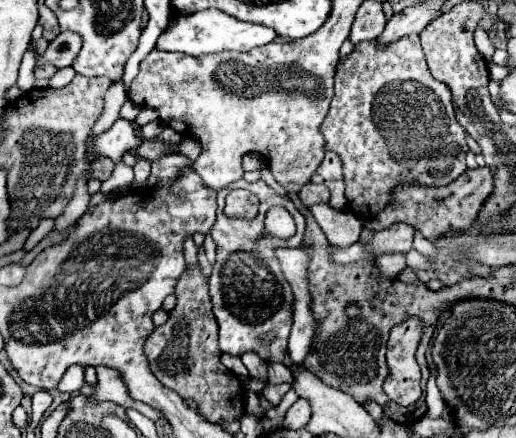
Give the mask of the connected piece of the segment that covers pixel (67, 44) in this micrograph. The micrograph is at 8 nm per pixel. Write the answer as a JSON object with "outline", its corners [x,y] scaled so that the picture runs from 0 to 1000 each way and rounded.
{"outline":[[[122,71],[107,94],[95,98],[91,116],[76,130],[76,144],[103,144],[107,153],[138,153],[153,116],[157,116],[157,80],[141,71]]]}

